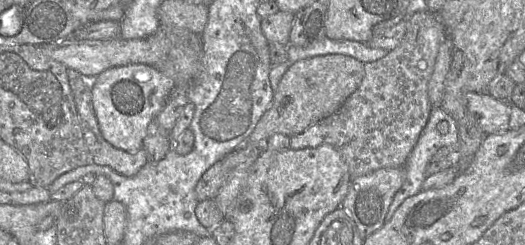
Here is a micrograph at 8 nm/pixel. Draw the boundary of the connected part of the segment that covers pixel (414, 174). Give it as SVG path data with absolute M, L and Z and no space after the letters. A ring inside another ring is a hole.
M432 107L427 124L404 166L405 179L392 200L385 218L386 222L392 219L395 211L406 198L414 196L422 190L423 182L426 179L426 168L435 152L441 147L457 148L458 139L458 127L455 119L441 107ZM442 121L449 124L446 134L441 134L437 128Z

